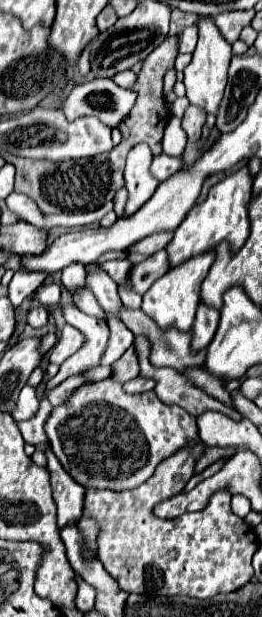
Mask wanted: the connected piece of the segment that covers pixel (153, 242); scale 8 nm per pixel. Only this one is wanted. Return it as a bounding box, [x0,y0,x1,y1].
[129,231,173,255]

